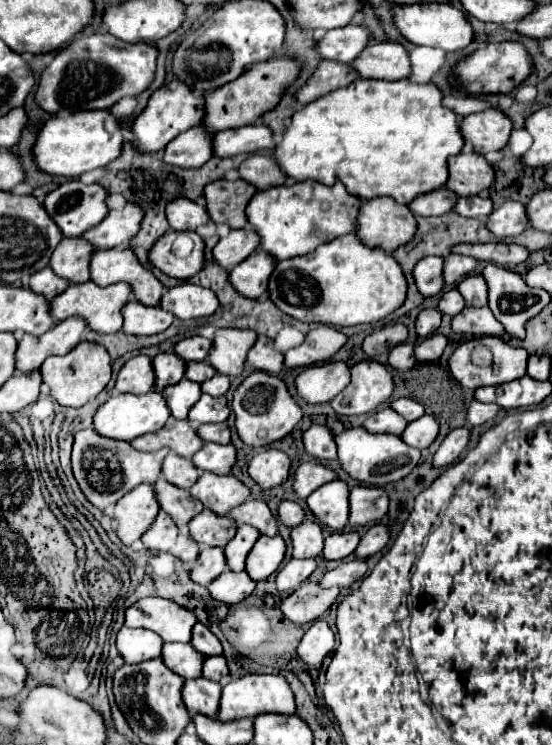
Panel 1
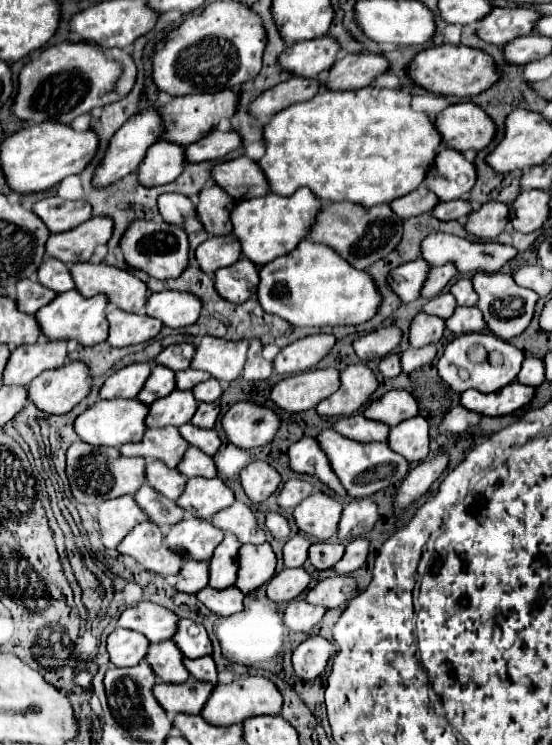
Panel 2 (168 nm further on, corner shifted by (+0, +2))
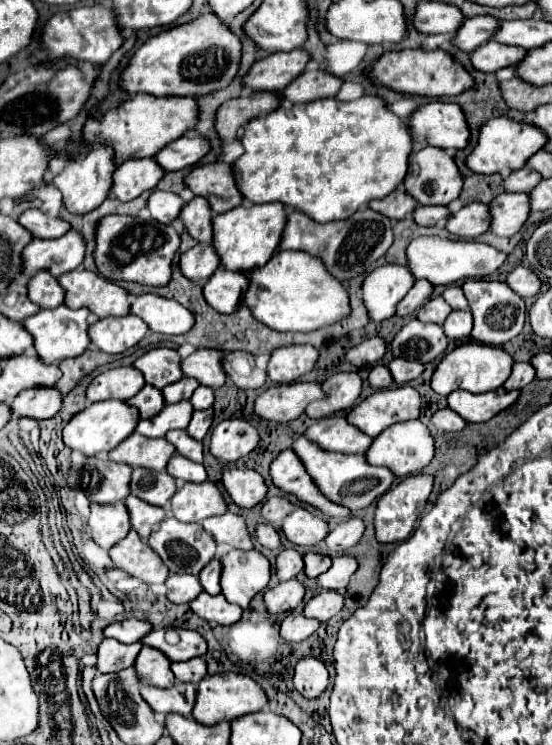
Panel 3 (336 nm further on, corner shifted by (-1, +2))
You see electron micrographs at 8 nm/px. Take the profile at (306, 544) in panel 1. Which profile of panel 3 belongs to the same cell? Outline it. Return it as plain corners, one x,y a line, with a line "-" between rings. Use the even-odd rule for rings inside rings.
283,549
277,555
277,577
281,581
293,579
299,571
303,571
303,555
295,549

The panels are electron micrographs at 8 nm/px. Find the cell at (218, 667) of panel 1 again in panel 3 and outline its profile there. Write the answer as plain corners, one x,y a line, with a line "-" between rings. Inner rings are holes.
193,657
189,661
171,663
171,671
179,681
191,681
197,685
207,675
207,663
203,657

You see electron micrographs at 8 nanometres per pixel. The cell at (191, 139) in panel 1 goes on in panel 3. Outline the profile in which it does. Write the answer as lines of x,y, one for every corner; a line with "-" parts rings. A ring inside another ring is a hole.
131,159
117,167
113,177
111,193
119,201
131,201
143,191
155,189
159,179
165,175
163,167
155,159

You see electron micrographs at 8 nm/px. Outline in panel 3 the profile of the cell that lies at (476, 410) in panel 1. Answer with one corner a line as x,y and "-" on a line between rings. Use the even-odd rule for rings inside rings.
445,407
445,409
439,409
435,415
433,415
433,425
443,431
443,433
457,433
457,431
463,431
467,421
455,413
453,409

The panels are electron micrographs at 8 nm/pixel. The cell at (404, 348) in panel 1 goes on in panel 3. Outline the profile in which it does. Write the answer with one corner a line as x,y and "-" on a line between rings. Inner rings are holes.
383,363
375,365
371,369
371,373
369,373
369,383
375,389
387,389
387,387
391,387
393,385
393,377
391,377
391,371
387,369
387,365
383,365

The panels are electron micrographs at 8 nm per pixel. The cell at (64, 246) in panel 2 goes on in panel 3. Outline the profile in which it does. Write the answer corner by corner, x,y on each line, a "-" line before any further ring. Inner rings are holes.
75,229
57,239
33,239
23,251
23,257
27,257
27,273
23,273
27,279
43,269
59,277
83,263
85,239

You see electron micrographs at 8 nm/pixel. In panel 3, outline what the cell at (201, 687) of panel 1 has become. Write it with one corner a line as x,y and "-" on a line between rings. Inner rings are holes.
177,681
169,689
143,685
141,693
143,693
143,699
151,705
151,709
159,715
179,713
183,717
191,717
191,711
197,699
197,687
193,683
181,683
181,681

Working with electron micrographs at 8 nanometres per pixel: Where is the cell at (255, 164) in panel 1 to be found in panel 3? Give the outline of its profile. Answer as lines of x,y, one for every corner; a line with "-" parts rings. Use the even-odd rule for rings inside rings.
209,163
195,167
185,177
187,187
205,199
209,199
213,213
225,213
243,203
243,195
235,183
231,163

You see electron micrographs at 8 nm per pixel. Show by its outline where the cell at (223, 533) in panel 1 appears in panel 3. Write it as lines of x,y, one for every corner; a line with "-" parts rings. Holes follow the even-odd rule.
165,519
149,537
149,545
159,553
171,573
199,573
215,557
215,539
197,523

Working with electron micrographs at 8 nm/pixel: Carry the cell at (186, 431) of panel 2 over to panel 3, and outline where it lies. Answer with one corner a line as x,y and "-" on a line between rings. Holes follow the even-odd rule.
175,429
175,431
167,433
167,441
171,441
175,445
175,449
181,455
185,455
187,459
197,461
197,463
203,463
203,443
197,441
197,439
193,439
187,431

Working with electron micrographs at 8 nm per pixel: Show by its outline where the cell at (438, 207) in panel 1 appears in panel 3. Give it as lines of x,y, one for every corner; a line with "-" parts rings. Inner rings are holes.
403,187
395,189
395,193
389,193
385,199
371,201
371,209
391,217
393,221
405,219
407,215
411,215
415,211
415,207
417,207
415,199

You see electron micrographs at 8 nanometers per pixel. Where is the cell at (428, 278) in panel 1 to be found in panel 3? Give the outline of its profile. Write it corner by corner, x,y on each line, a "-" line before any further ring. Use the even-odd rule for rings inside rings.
383,265
363,281
363,301
371,313
371,321
379,323
395,315
397,303
413,287
415,277
407,265

